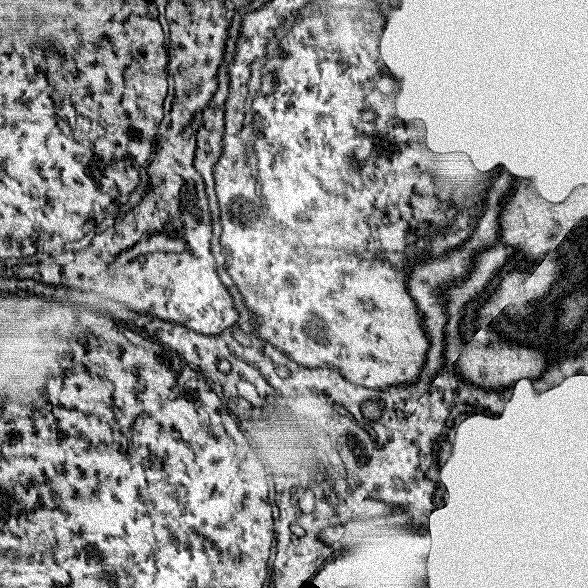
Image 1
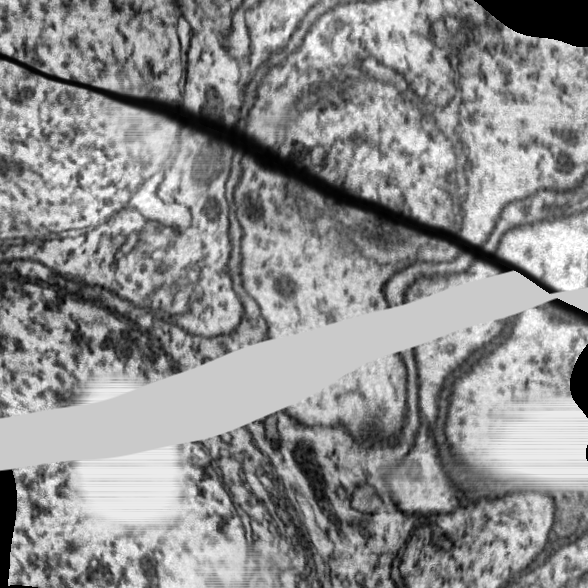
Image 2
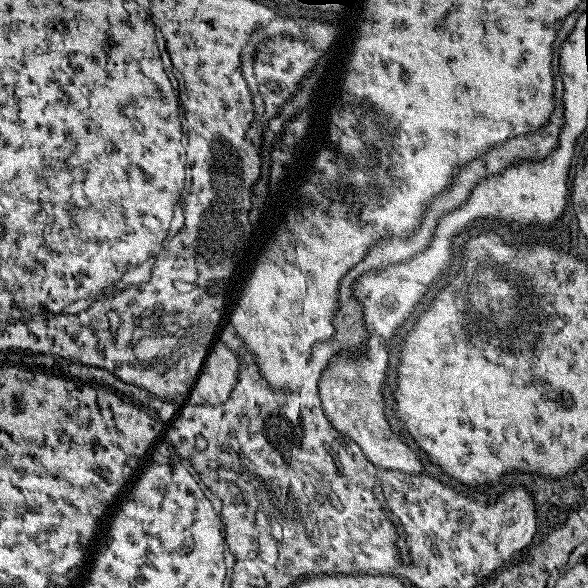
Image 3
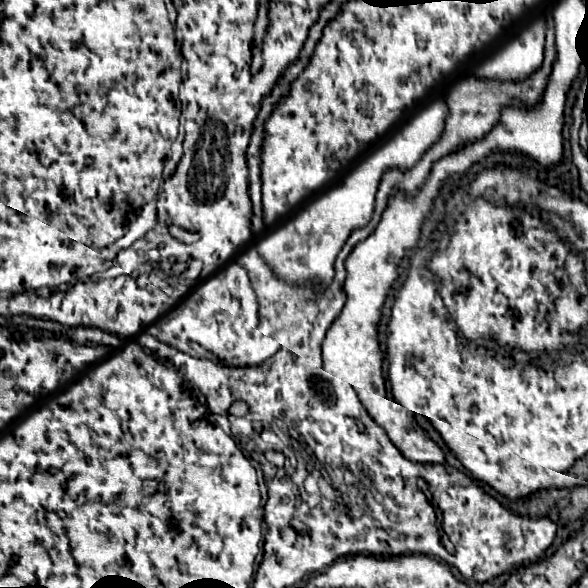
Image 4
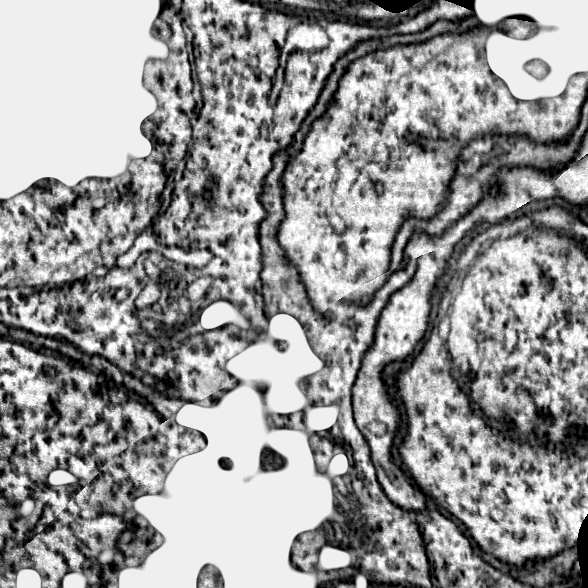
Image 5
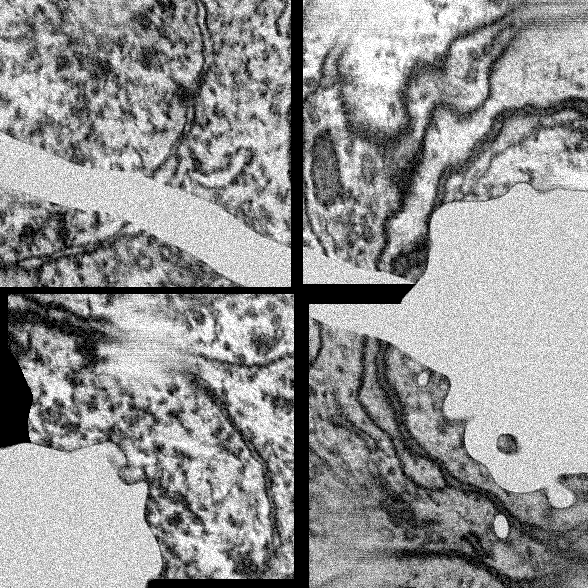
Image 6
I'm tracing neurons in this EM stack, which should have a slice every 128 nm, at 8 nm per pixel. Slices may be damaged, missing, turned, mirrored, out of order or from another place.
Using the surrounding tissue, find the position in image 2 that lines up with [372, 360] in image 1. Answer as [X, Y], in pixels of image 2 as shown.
[367, 439]

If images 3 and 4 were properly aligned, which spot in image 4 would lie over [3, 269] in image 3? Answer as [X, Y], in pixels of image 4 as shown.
[37, 232]

